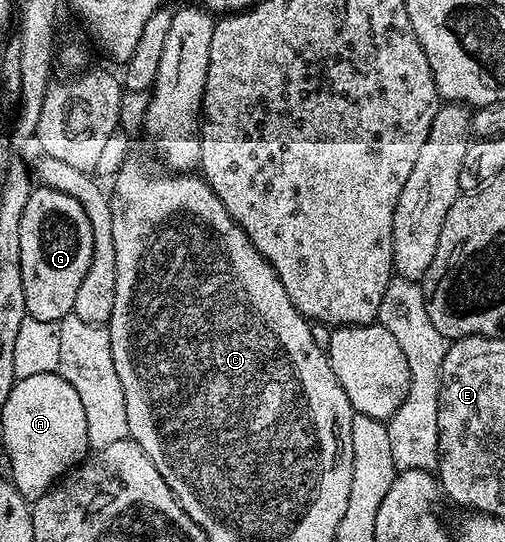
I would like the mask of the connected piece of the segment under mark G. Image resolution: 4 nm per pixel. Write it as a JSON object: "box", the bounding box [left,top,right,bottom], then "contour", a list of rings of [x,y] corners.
{"box":[19,185,92,323],"contour":[[[38,185],[33,189],[27,200],[27,208],[23,208],[23,216],[19,220],[19,256],[23,272],[26,315],[35,320],[60,323],[62,318],[71,314],[79,284],[83,284],[83,276],[87,276],[87,268],[91,268],[92,255],[91,220],[87,220],[83,204],[79,204],[75,196],[67,196],[67,192],[59,192],[50,186]]]}

